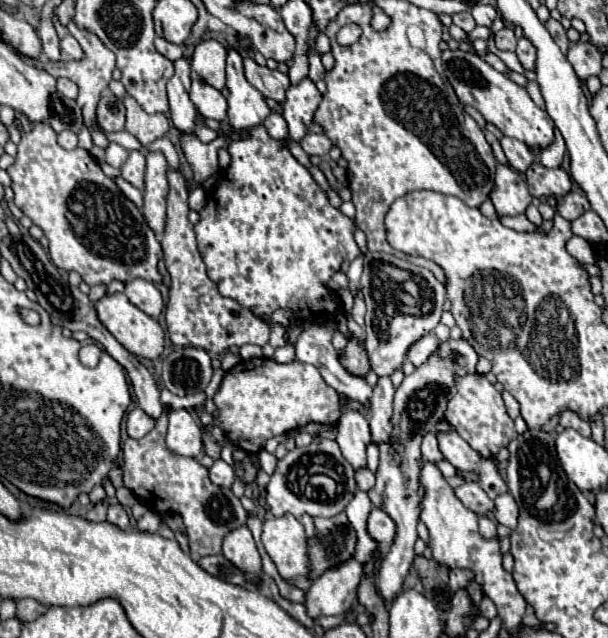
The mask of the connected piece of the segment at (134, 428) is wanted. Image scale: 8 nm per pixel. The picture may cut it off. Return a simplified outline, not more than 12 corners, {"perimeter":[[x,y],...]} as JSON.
{"perimeter":[[134,408],[126,418],[130,438],[142,438],[154,428],[154,420]]}

